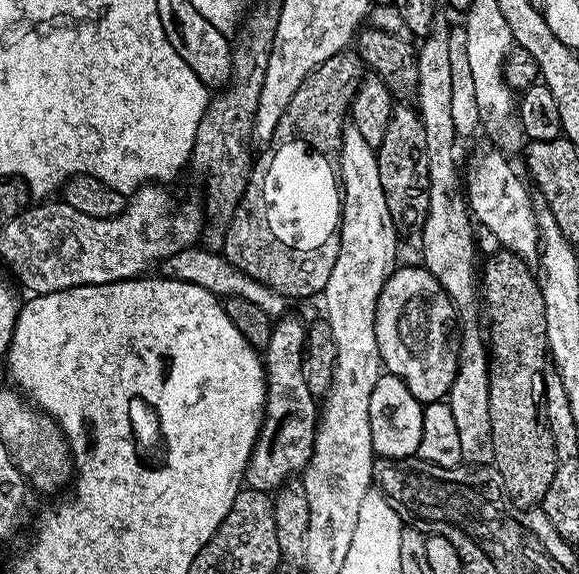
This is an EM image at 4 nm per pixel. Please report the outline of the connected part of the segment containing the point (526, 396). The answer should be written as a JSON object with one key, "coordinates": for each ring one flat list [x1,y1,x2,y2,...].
{"coordinates":[[498,250,492,253,491,255,488,255,486,257,487,265,482,265,481,268,481,296,483,299,483,296,485,299,487,299,487,320,489,323,491,323,491,340,489,336,489,426,493,426,493,450,495,451,495,459,493,461,493,468,496,468,497,471,499,471,499,476,501,479,503,479,503,488,505,491,507,491,507,496,512,505,517,508,522,508,524,510,531,510,534,509,536,506,542,505,543,499,545,498,545,494,549,490,549,482,553,482,553,474,555,473,555,443,553,442,553,438,551,437,551,431,547,428,547,425,545,423,544,417,541,415,543,412,543,373,545,371,545,365,548,363,549,360,549,353,547,350,547,331,545,330,545,298,543,297,543,292,539,288,540,281,537,279,536,273,535,276,533,273,531,273,532,267,525,261,522,260,521,257,517,255,517,253,508,252,506,250]]}

